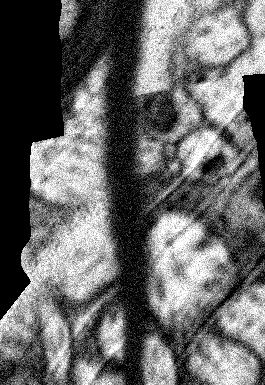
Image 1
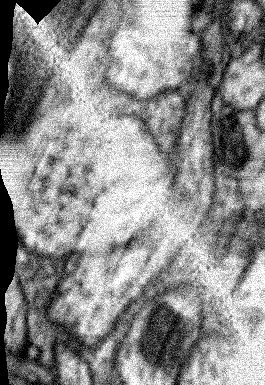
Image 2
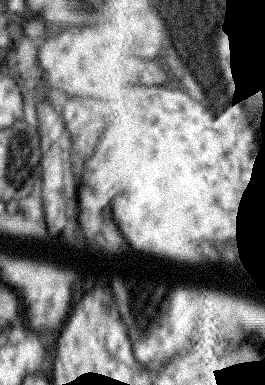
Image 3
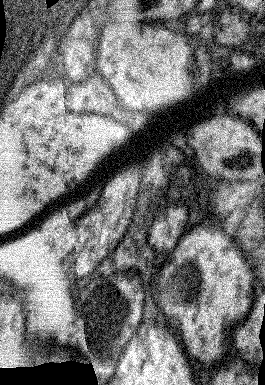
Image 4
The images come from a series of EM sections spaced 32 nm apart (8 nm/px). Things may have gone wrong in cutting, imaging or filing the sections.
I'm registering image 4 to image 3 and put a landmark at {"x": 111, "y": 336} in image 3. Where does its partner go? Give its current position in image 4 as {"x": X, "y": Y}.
{"x": 137, "y": 354}

